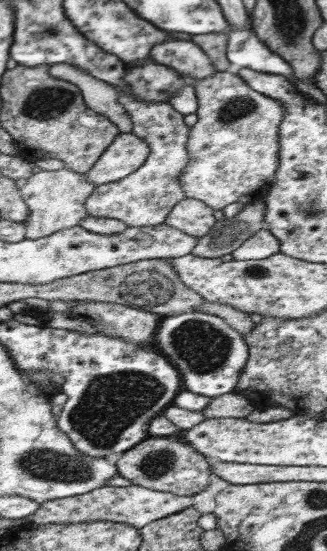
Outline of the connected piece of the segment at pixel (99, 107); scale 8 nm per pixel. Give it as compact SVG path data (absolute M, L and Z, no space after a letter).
M51 64L48 72L54 78L61 78L76 85L83 95L84 105L116 125L119 133L132 132L132 119L117 102L118 93L112 85L95 79L73 64Z

